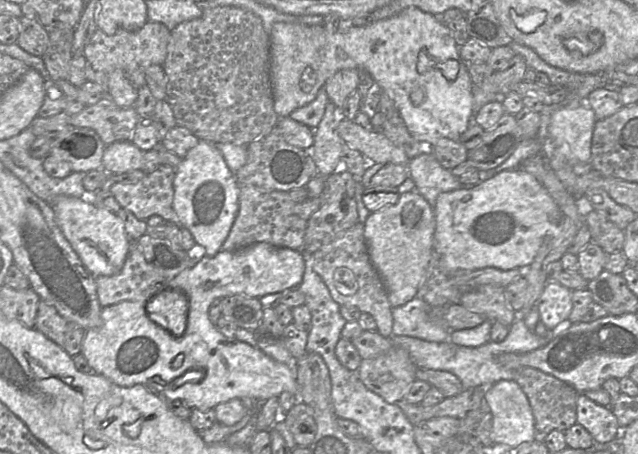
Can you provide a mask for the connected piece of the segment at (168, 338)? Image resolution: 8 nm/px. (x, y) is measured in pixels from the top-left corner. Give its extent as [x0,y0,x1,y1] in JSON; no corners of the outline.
[80,242,305,411]

